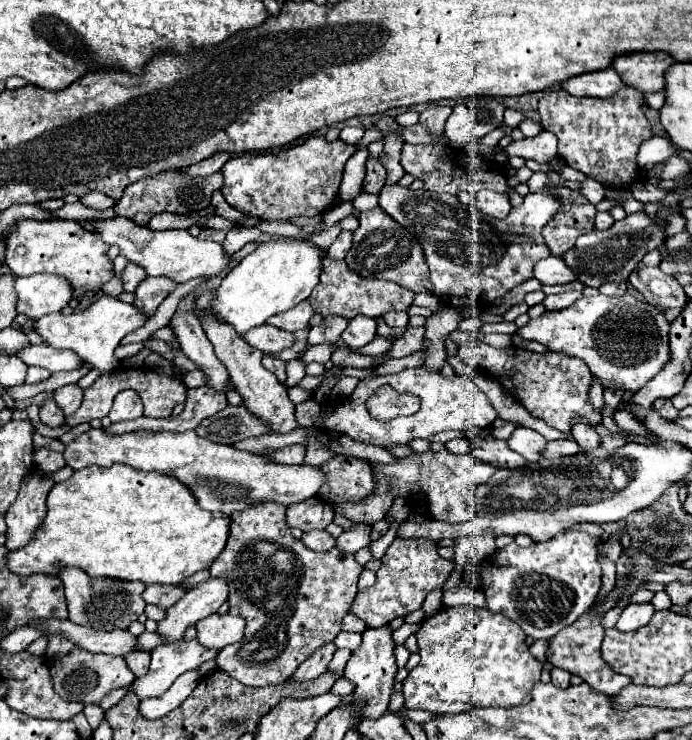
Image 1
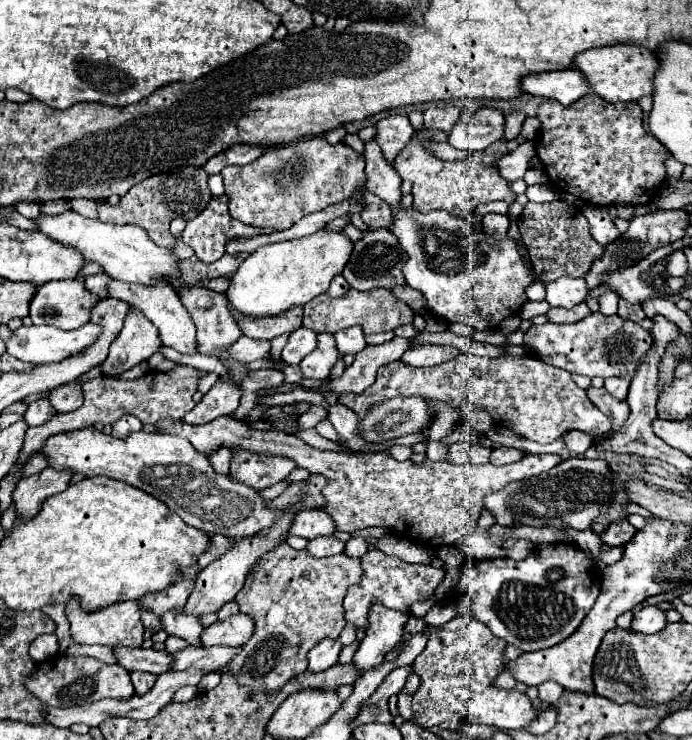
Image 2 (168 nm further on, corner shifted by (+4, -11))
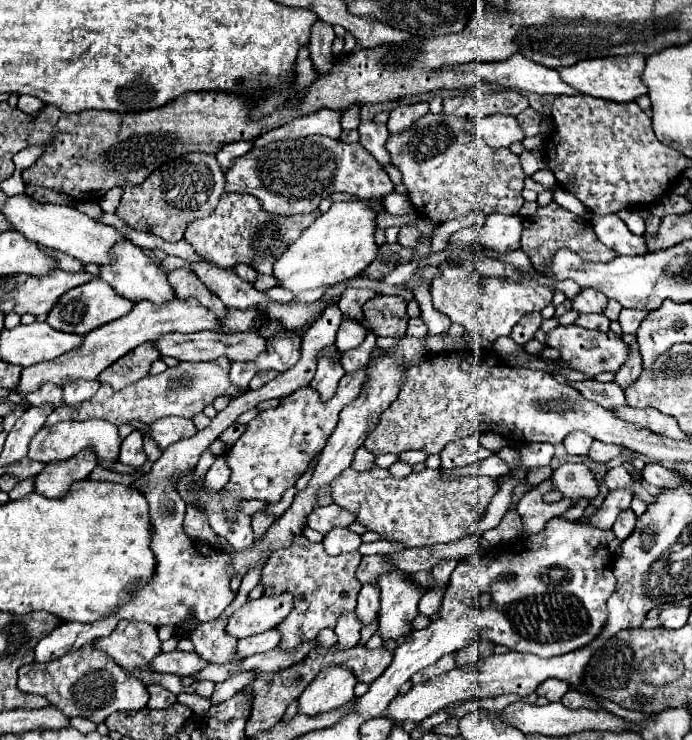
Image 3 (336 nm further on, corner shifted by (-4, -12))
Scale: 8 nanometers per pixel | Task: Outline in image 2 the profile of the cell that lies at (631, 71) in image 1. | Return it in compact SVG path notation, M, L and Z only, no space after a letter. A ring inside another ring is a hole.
M613 45L583 51L575 61L575 67L591 79L591 87L595 87L595 93L605 101L639 101L653 93L653 77L659 69L659 59L651 55L651 51L643 51L643 47Z

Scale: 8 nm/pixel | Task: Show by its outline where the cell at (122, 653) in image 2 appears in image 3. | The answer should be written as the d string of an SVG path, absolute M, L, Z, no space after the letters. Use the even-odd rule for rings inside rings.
M173 650L169 654L161 652L153 660L153 670L161 672L161 674L177 674L179 678L185 678L185 676L195 676L197 672L201 672L205 668L205 664L207 664L207 660L203 660L195 652Z

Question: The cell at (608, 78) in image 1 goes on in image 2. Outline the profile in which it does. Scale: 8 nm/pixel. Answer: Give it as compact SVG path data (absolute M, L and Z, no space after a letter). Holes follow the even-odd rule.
M577 69L551 71L547 75L527 75L527 79L523 79L523 91L541 95L545 99L557 99L561 105L571 105L577 99L593 93L589 81Z

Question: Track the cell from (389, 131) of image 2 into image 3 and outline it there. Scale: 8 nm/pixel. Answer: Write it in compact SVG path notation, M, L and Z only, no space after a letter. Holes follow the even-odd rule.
M417 102L417 104L401 104L397 106L387 122L387 128L391 134L395 132L403 132L407 130L419 116L429 112L429 104L427 102Z

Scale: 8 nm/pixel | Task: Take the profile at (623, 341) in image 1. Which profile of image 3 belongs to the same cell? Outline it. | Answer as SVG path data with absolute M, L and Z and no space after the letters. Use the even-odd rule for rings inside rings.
M557 326L555 330L547 332L547 344L551 348L557 348L561 352L561 360L569 362L573 370L579 370L587 376L597 376L599 372L617 372L623 366L623 360L627 358L627 344L621 340L621 336L615 336L613 332L591 332L581 326Z

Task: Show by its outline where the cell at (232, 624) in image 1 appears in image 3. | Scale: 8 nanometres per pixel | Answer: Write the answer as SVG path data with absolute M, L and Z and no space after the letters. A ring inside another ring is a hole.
M283 592L279 596L261 596L247 600L239 610L229 616L227 634L235 638L247 638L251 634L275 628L293 610L293 594Z

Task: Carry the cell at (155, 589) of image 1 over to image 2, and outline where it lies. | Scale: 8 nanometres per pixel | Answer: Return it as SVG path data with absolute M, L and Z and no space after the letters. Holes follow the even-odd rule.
M167 611L165 615L159 617L161 619L161 625L163 629L169 633L169 635L177 635L177 637L183 637L185 641L189 641L189 645L199 645L199 635L203 631L201 623L199 623L199 617L193 617L193 615L181 615L179 611Z

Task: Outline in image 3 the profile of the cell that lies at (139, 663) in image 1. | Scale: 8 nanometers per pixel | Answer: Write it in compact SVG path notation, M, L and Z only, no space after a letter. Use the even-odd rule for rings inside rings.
M161 684L149 686L149 694L151 694L149 704L147 704L149 708L169 708L171 704L177 702L177 696L173 692L165 690Z

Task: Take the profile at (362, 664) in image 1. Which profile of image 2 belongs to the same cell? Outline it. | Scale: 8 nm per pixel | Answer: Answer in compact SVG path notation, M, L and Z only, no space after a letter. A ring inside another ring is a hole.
M379 605L371 609L369 627L357 653L353 655L353 667L359 675L379 667L385 661L385 655L401 643L403 625L407 619L409 615L399 615L399 611L387 611Z

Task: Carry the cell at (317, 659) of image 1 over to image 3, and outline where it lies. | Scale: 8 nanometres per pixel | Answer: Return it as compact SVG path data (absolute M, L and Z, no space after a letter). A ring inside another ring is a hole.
M355 610L345 612L339 616L339 622L335 626L335 634L339 638L339 646L341 648L353 648L359 642L359 630L361 630L361 622L355 616Z

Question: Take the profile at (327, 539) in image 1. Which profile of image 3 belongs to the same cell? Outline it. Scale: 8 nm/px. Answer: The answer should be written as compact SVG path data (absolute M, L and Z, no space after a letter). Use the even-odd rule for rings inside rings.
M335 528L335 530L331 530L331 532L325 534L323 544L325 544L325 552L329 556L337 556L337 554L359 550L361 536L357 536L349 528Z

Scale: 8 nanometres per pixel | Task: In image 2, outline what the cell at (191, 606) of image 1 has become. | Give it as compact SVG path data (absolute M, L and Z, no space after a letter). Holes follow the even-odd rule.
M289 507L285 509L287 515L283 515L283 519L279 519L279 523L275 523L275 527L269 527L267 531L259 531L255 537L245 537L245 539L239 539L235 543L235 547L225 553L223 557L219 557L217 561L213 561L209 567L205 567L197 581L195 581L195 587L187 599L187 605L183 607L183 613L187 615L195 615L195 617L201 617L201 615L207 615L207 613L217 613L225 603L233 601L233 597L241 591L243 587L243 579L247 577L247 571L251 571L253 567L253 561L259 559L263 553L267 553L269 549L277 547L285 537L287 537L287 531L289 531L289 525L291 525L291 519L293 515L299 511L299 507Z

